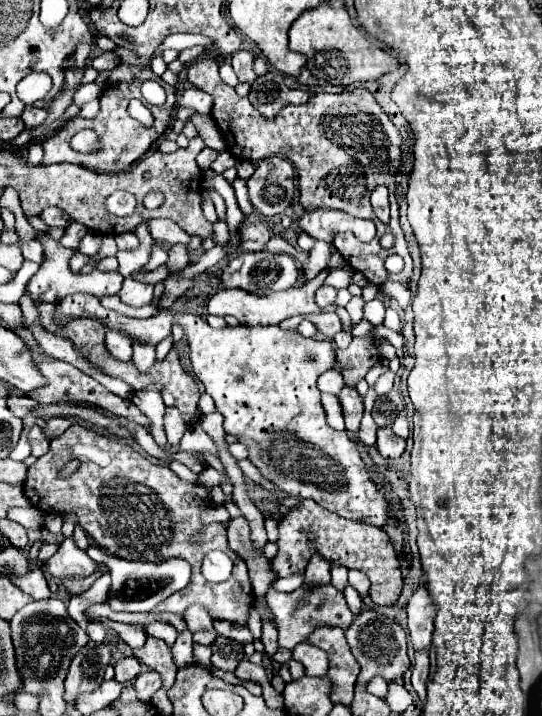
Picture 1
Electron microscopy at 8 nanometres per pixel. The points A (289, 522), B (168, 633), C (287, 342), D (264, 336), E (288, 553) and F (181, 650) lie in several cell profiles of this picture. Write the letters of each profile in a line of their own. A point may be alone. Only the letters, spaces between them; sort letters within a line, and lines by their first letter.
A E
B
C D
F

